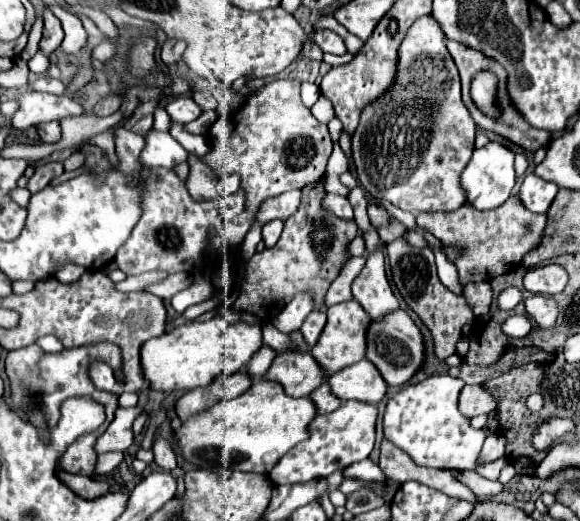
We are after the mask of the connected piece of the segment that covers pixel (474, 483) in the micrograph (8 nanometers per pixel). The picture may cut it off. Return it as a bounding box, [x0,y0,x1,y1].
[453,473,507,497]

